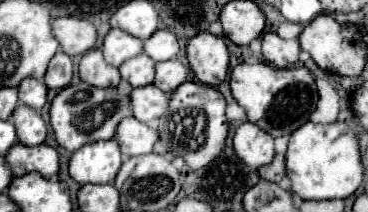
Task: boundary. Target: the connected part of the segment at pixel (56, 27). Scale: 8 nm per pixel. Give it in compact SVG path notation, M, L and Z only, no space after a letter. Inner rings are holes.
M73 16L53 20L51 32L55 40L59 40L63 52L69 56L83 56L95 46L97 40L95 26L89 20L73 18Z

